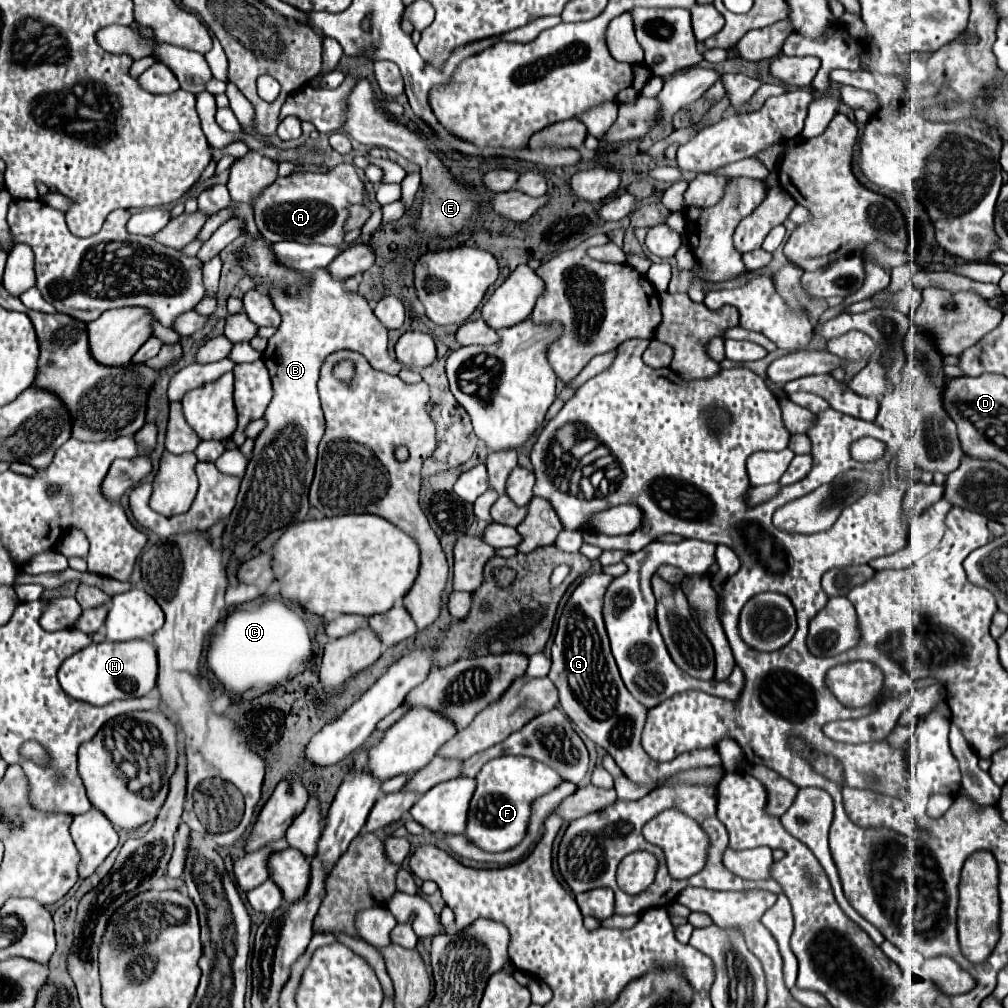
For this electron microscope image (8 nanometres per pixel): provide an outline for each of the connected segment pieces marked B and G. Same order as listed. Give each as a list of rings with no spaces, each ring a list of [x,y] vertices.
[[[316,269],[310,277],[310,287],[296,297],[284,291],[270,295],[282,317],[282,323],[268,339],[268,347],[262,355],[270,373],[274,397],[264,413],[266,429],[254,439],[252,459],[248,461],[236,507],[222,535],[222,547],[236,557],[244,557],[270,531],[284,527],[284,521],[290,525],[292,519],[294,523],[306,519],[316,447],[324,435],[324,415],[316,389],[324,357],[338,349],[350,349],[362,353],[374,369],[386,371],[388,375],[398,375],[402,369],[402,365],[390,357],[388,331],[380,325],[366,299],[358,293],[344,291],[344,283],[334,279],[326,269]]]
[[[604,573],[586,575],[564,605],[552,643],[552,667],[548,675],[558,689],[560,707],[578,725],[578,729],[588,735],[588,739],[604,747],[614,757],[622,773],[634,783],[656,783],[684,769],[720,765],[722,761],[716,749],[696,749],[684,753],[670,761],[670,767],[664,767],[644,753],[640,745],[640,733],[648,709],[642,707],[642,703],[638,703],[634,697],[630,697],[628,689],[624,687],[610,653],[610,643],[602,619],[602,597],[612,579],[612,575]]]

